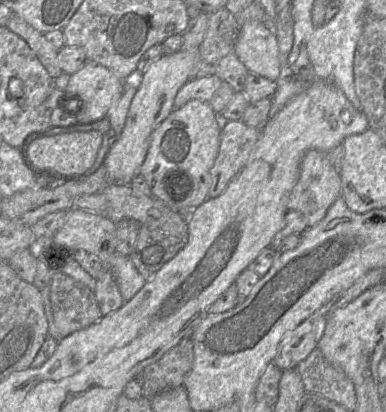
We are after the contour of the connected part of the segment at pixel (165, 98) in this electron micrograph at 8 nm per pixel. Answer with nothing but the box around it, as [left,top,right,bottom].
[103,48,200,185]

